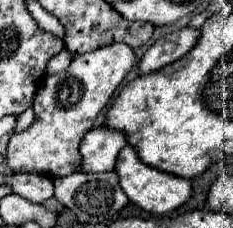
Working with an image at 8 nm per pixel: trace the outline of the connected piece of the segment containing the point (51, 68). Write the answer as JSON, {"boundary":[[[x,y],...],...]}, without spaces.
{"boundary":[[[62,49],[62,53],[58,53],[54,59],[50,59],[50,63],[48,63],[48,73],[46,73],[46,75],[54,75],[54,73],[66,71],[68,65],[70,65],[70,61],[72,61],[70,53],[68,53],[66,49]]]}

